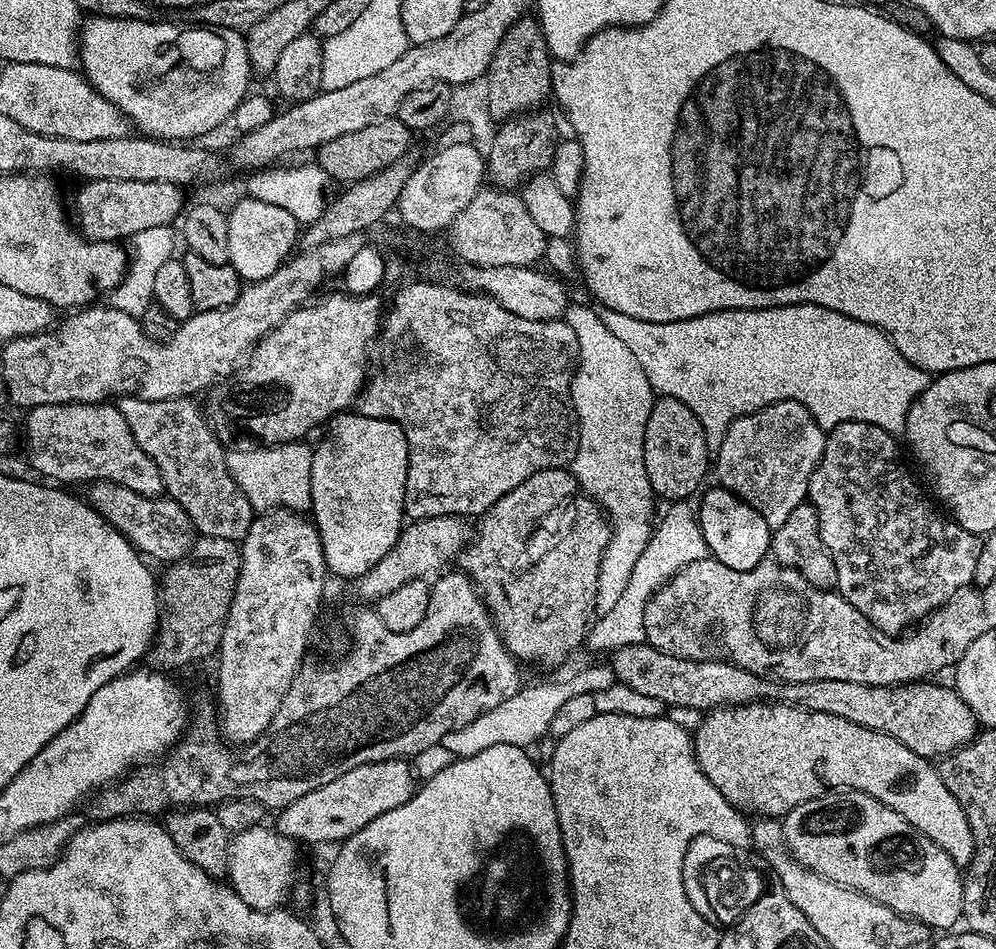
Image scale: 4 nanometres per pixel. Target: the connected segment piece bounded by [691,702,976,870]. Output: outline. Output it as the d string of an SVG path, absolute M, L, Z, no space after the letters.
M757 702L725 704L722 708L705 711L691 737L696 765L702 774L706 774L721 794L745 813L756 812L752 814L760 818L783 818L787 812L794 810L794 806L823 796L826 790L861 792L902 814L910 826L946 850L957 868L964 870L972 863L976 843L966 810L962 810L958 798L946 790L939 767L929 757L914 754L910 746L902 746L902 742L890 734L858 726L846 718L838 718L838 714L812 712L797 704Z

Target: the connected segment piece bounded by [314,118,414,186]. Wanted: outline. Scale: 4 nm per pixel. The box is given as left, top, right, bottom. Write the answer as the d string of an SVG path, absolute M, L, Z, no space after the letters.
M389 118L380 124L365 126L363 130L354 130L354 134L342 134L342 138L334 138L334 142L326 142L315 153L314 160L329 181L341 180L341 185L347 186L358 183L362 178L370 178L386 166L398 162L398 158L409 155L412 139L414 133L411 128L398 119Z

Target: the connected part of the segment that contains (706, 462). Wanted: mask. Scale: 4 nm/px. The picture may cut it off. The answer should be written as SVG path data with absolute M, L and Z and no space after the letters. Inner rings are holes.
M660 396L653 403L650 418L646 418L644 461L650 486L659 499L661 496L665 502L687 501L701 491L700 483L704 475L710 472L710 449L702 422L698 422L690 406L669 396Z

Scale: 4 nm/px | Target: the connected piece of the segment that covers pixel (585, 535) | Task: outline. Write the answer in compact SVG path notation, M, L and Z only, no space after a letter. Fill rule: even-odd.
M567 467L547 468L538 470L538 474L530 474L530 478L526 478L526 482L522 482L522 486L514 486L514 490L510 490L510 494L498 498L498 502L494 502L494 506L487 508L483 516L479 517L477 524L480 525L477 526L476 532L474 528L474 535L458 556L458 563L460 562L458 568L476 585L476 591L480 593L484 605L488 607L488 613L492 615L492 626L500 635L500 640L506 646L506 650L516 661L523 662L525 665L527 665L526 663L541 664L544 668L552 668L555 664L562 663L576 647L580 648L585 643L585 635L590 627L588 615L596 608L602 554L604 547L608 545L612 537L612 526L604 509L591 496L581 493L575 476Z

